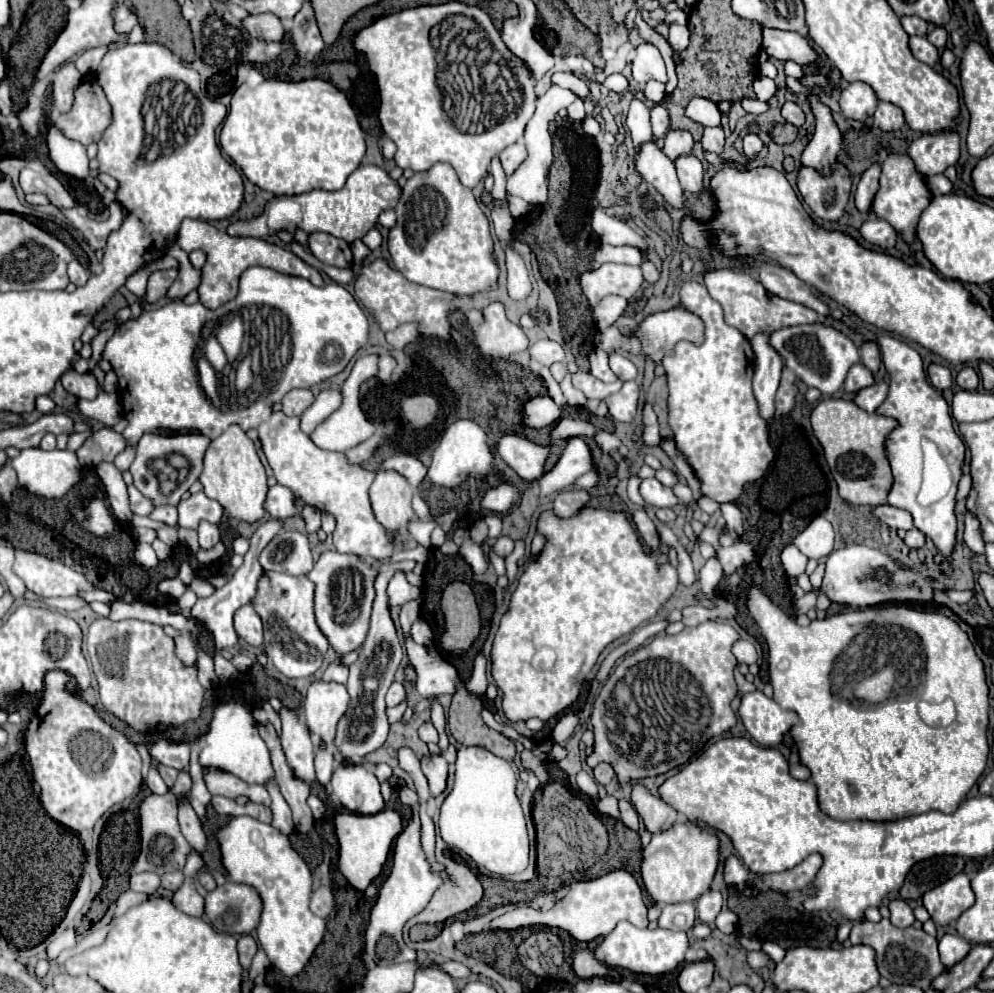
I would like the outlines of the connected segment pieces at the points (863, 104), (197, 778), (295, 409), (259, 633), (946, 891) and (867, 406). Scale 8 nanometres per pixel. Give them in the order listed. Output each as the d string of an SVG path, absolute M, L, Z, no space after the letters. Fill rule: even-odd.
M849 83L839 97L839 107L843 117L853 121L863 121L875 113L877 97L875 91L867 83Z
M199 739L191 743L191 779L193 779L193 787L189 791L189 803L195 809L195 813L199 815L199 819L205 817L205 807L211 801L211 793L205 787L205 779L203 779L203 771L201 765L197 763L197 755L199 755Z
M293 389L283 397L283 413L299 417L313 403L311 389Z
M243 605L235 613L235 629L243 641L263 643L263 625L261 625L261 619L251 605Z
M959 873L959 877L951 877L951 881L945 881L943 885L923 895L923 905L937 925L949 925L973 903L975 895L965 873Z
M879 381L879 383L871 385L871 387L861 389L861 391L855 395L853 401L855 401L861 409L873 413L873 411L887 399L887 393L889 393L889 383Z

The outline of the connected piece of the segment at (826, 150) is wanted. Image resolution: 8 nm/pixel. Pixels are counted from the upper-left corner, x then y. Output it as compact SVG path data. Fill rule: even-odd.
M809 97L809 101L817 119L817 129L801 155L801 167L815 169L821 175L831 175L831 167L837 163L843 139L835 121L831 119L829 107L823 105L819 97Z

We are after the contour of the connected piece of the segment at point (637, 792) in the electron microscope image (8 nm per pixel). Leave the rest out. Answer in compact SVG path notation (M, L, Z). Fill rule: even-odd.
M641 783L633 785L631 803L651 833L665 831L677 821L677 811L671 805L667 805L661 797L651 795L649 789Z

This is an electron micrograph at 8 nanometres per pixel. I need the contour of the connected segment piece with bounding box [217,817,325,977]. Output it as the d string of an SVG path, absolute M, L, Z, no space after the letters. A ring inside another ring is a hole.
M233 817L229 821L229 825L217 833L217 841L221 845L223 865L229 873L229 879L235 883L245 883L245 885L255 887L263 899L261 923L257 927L259 945L265 949L267 957L271 959L271 963L279 971L283 971L287 977L299 975L305 969L307 961L311 959L311 955L315 953L317 945L321 943L321 939L325 935L325 921L321 917L317 917L315 913L311 913L311 909L309 909L309 897L311 897L311 885L313 885L311 883L311 869L295 853L295 849L291 847L291 843L285 835L281 835L271 825L255 821L253 817Z

